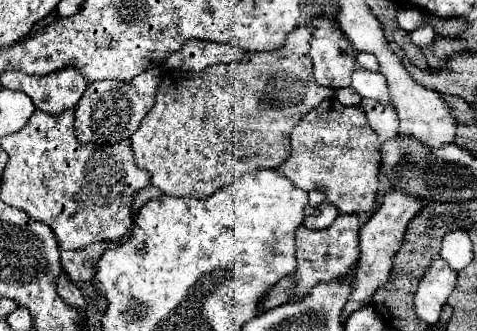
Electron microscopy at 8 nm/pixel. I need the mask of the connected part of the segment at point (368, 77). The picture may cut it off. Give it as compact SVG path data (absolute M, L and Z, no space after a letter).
M356 69L354 77L352 77L352 89L360 95L360 97L372 97L378 101L386 101L392 103L386 81L380 73L376 71L366 71L366 69Z

